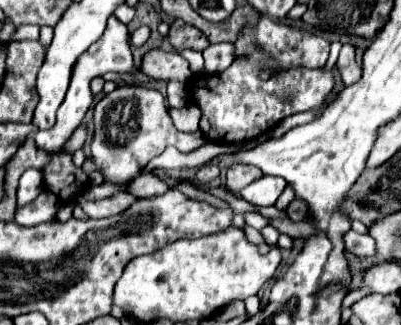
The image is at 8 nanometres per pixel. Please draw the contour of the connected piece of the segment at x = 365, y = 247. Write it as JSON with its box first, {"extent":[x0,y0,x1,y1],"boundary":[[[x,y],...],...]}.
{"extent":[343,230,377,256],"boundary":[[[349,230],[343,234],[343,242],[345,242],[345,250],[355,256],[375,256],[377,252],[375,240],[369,234],[357,234]]]}

